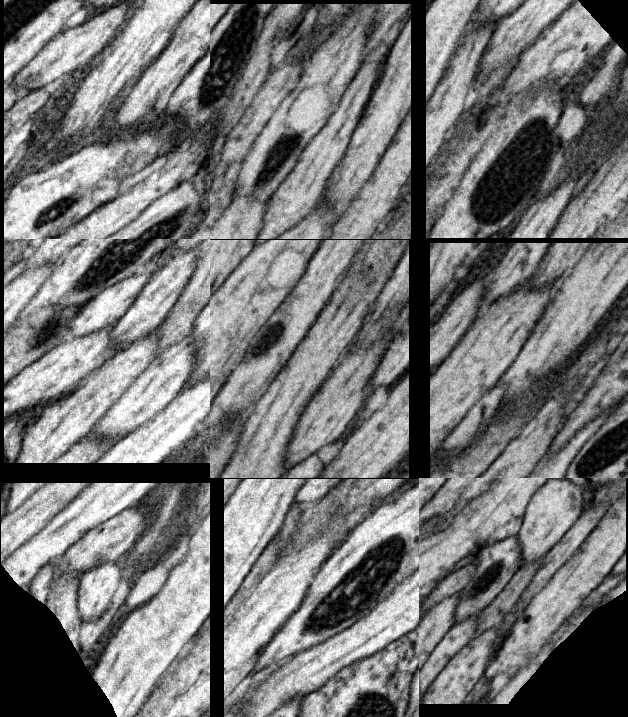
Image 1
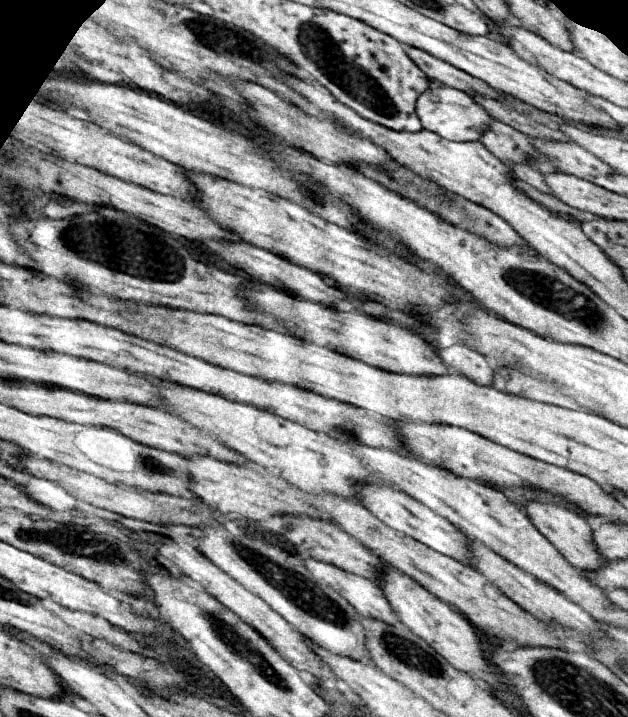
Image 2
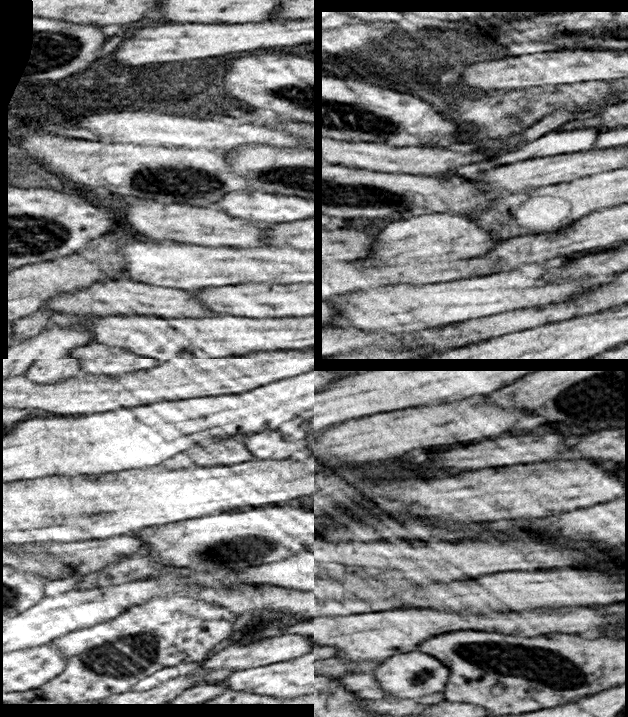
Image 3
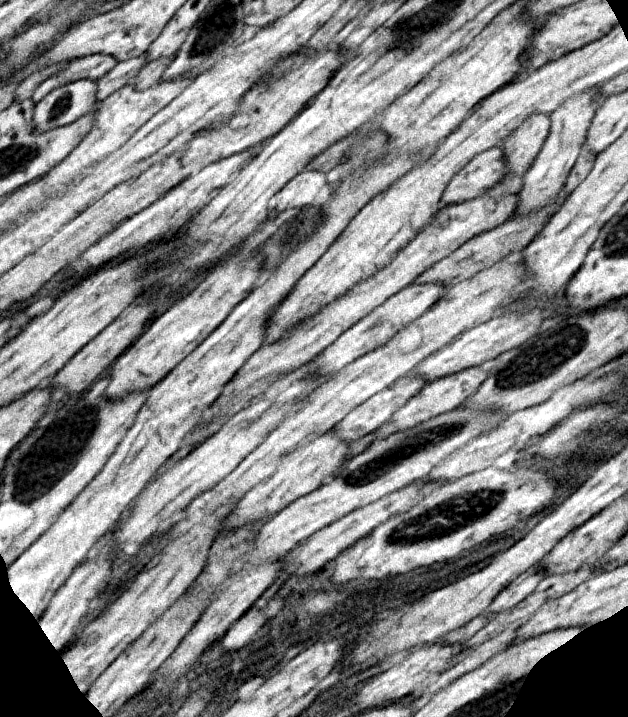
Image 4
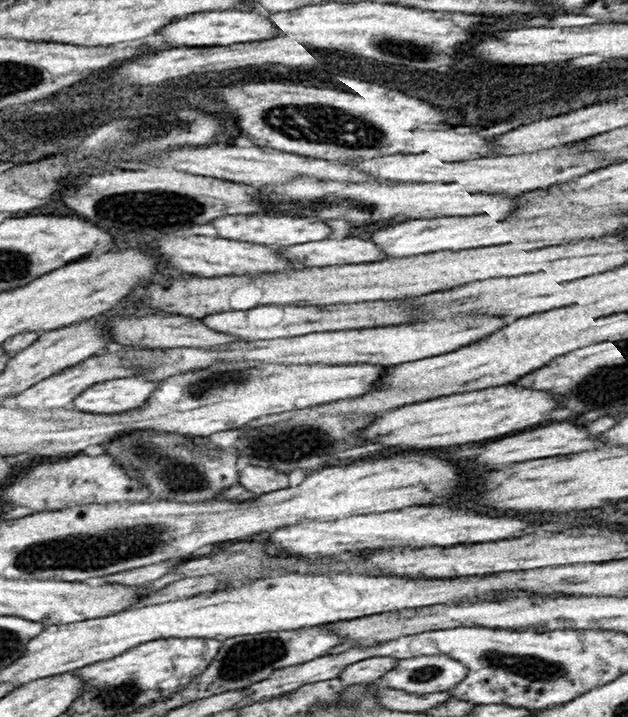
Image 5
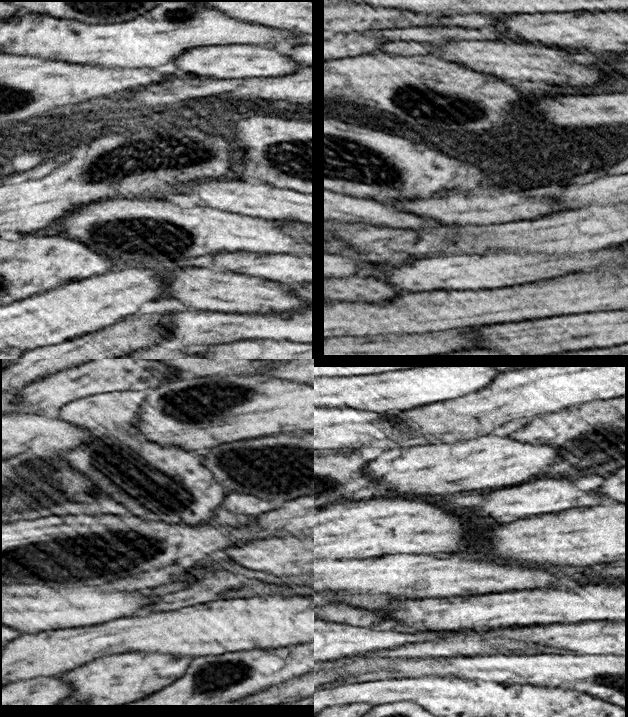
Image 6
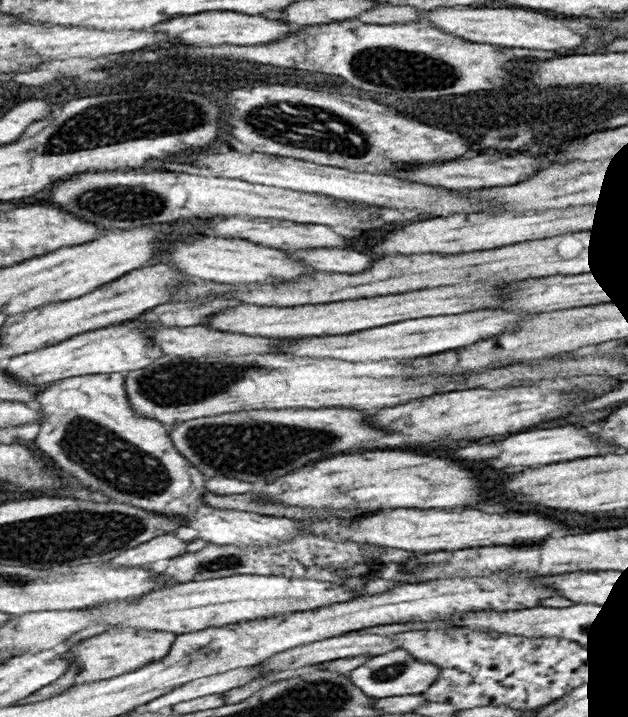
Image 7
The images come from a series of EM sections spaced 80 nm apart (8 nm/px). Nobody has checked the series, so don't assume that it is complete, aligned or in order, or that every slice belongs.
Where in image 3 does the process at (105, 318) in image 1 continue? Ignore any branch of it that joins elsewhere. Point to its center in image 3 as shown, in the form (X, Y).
(250, 207)

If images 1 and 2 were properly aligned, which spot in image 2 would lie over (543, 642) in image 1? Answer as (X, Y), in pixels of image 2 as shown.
(583, 90)

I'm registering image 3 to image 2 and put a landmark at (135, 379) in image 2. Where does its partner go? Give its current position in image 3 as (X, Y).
(551, 288)

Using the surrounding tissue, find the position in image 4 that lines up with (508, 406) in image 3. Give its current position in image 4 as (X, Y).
(142, 374)

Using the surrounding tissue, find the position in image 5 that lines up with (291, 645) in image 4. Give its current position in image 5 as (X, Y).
(490, 78)

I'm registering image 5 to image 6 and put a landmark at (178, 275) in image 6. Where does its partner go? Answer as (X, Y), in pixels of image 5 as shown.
(192, 245)

